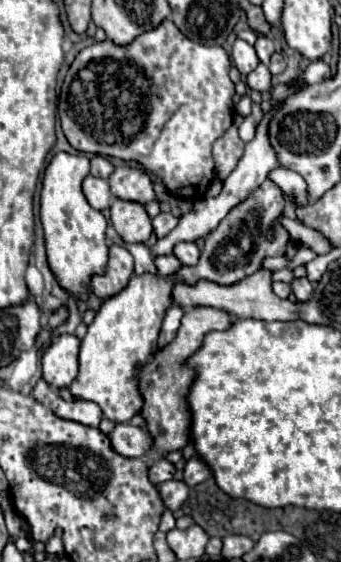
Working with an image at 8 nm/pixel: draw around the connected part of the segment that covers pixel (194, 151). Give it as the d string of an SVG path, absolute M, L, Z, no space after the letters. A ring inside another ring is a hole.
M165 18L157 28L139 34L131 44L119 46L111 40L83 48L61 86L59 120L69 144L79 152L137 160L147 172L159 176L175 198L197 200L215 176L211 146L233 124L235 84L229 78L231 60L221 46L191 42L179 28Z

